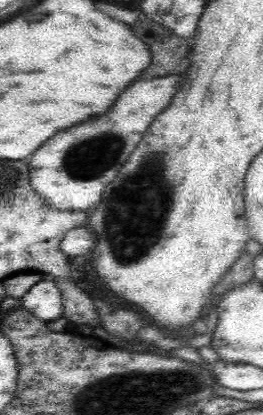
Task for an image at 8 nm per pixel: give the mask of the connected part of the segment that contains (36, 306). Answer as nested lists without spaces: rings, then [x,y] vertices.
[[[41,279],[35,282],[19,302],[23,303],[27,311],[45,323],[62,317],[61,292],[54,281]]]

